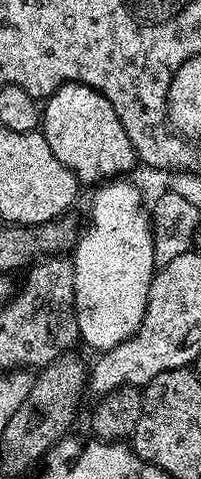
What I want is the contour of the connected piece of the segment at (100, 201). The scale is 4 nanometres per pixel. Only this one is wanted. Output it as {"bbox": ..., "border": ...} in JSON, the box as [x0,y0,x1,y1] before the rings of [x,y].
{"bbox":[70,179,158,351],"border":[[[113,179],[101,184],[93,193],[96,194],[92,197],[92,222],[89,223],[84,238],[82,233],[75,242],[70,260],[74,267],[74,295],[80,341],[96,349],[95,351],[103,351],[118,347],[118,343],[128,341],[138,331],[146,311],[150,283],[158,266],[154,259],[152,238],[154,221],[150,216],[149,206],[144,206],[144,197],[140,194],[139,187],[131,185],[128,179]]]}

